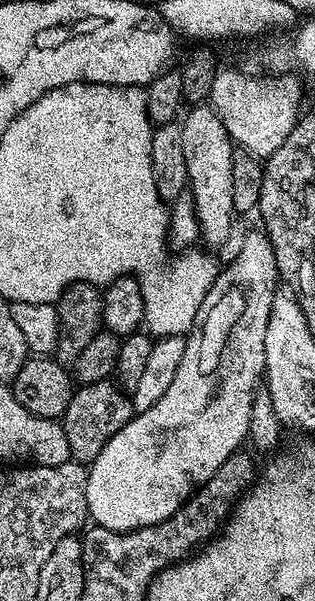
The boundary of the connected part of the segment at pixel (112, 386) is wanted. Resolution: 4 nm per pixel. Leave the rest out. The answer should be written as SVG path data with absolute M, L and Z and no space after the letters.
M101 380L75 387L72 402L68 402L68 410L60 418L64 434L68 434L71 457L83 466L89 465L135 414L131 397L117 383Z

